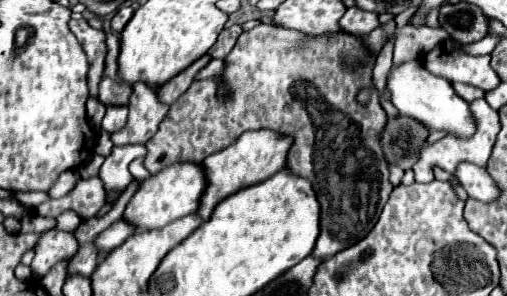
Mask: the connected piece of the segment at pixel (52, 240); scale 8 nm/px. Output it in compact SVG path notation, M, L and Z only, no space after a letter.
M55 228L41 232L31 270L37 276L45 276L49 272L49 266L53 266L63 258L71 258L75 252L77 252L77 240L71 232L63 232Z

